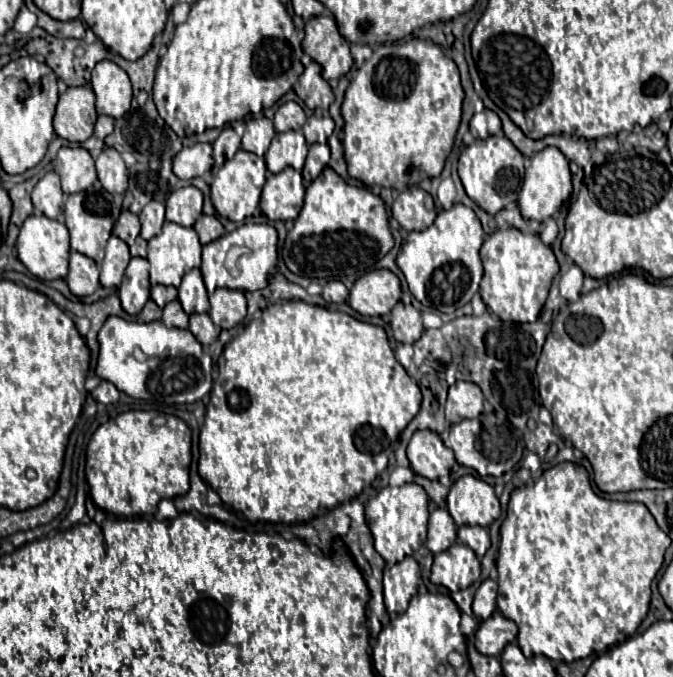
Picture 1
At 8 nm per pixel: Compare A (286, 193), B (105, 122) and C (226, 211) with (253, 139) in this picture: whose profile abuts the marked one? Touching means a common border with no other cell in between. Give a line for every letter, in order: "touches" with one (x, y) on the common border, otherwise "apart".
A: apart
B: apart
C: touches (252, 152)

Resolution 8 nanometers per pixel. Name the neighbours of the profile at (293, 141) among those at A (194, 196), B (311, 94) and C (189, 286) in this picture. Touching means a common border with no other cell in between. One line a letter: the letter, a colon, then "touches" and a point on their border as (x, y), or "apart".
A: apart
B: apart
C: apart

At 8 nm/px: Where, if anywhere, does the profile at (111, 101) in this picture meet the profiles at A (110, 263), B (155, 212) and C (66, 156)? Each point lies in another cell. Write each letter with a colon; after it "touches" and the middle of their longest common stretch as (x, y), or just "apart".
A: apart
B: apart
C: apart

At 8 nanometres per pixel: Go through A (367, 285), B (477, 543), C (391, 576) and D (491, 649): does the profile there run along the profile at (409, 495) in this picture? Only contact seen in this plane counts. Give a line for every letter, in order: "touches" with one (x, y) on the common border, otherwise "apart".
A: apart
B: apart
C: touches (400, 560)
D: apart

